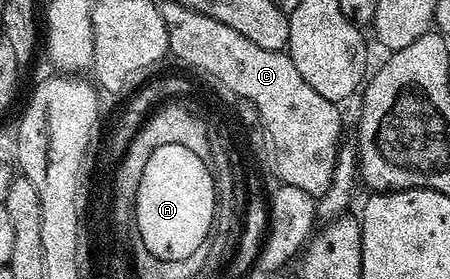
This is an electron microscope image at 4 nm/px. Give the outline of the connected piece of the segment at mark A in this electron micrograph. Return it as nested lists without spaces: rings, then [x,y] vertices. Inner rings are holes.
[[[181,145],[160,146],[151,154],[139,181],[138,198],[135,202],[134,221],[136,235],[141,236],[143,245],[157,259],[184,260],[195,250],[206,246],[215,228],[218,210],[217,185],[214,173],[206,161]]]

